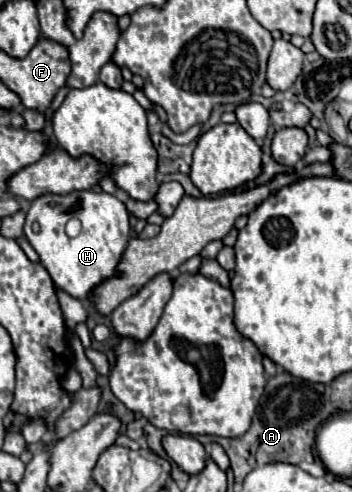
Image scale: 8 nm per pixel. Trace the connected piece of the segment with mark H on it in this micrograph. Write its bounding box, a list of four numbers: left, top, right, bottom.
[25,191,131,299]

